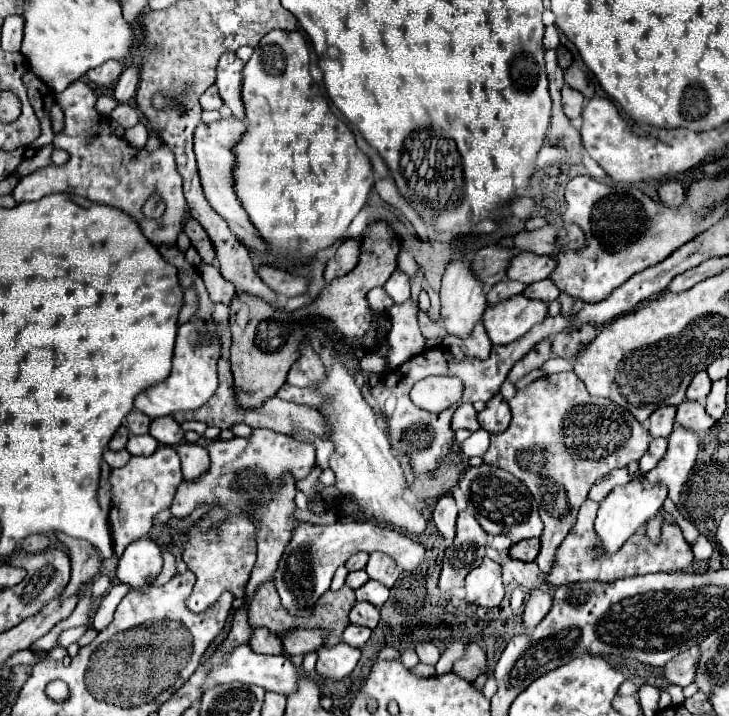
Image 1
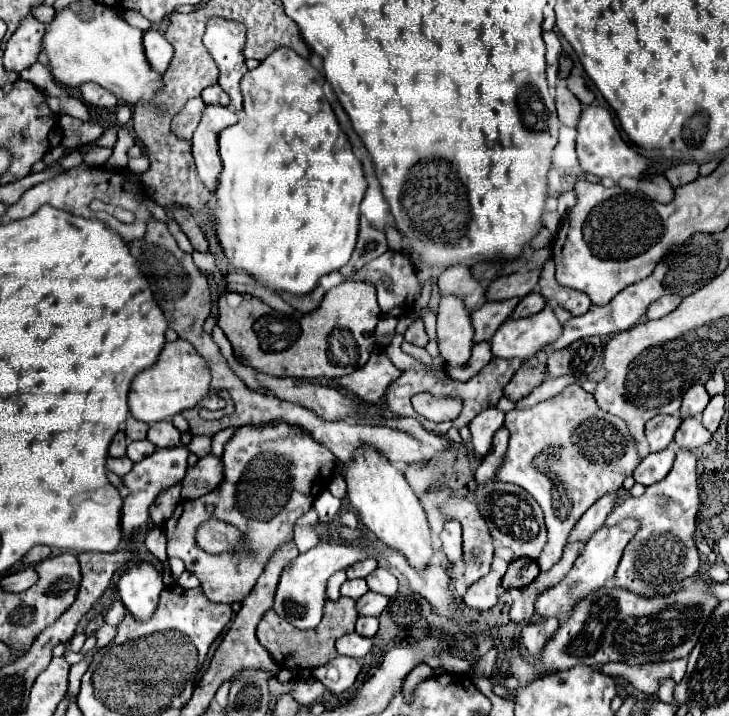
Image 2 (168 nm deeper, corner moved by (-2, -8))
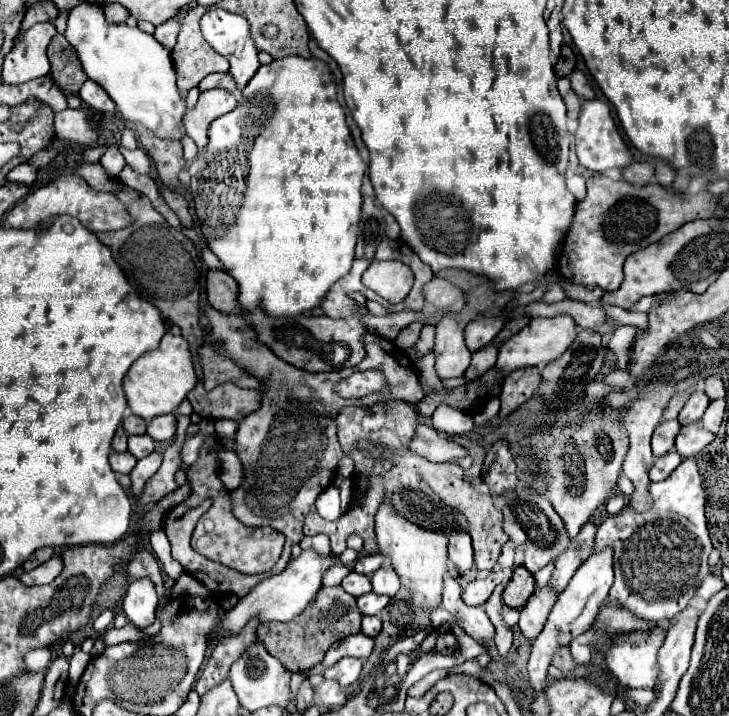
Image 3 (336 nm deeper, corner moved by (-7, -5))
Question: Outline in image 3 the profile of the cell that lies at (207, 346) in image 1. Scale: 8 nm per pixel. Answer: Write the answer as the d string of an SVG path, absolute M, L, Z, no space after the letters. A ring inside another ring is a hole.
M171 334L163 336L159 348L143 354L129 368L123 380L123 390L127 394L129 408L133 410L135 416L141 416L145 420L173 412L187 398L193 386L197 386L197 374L195 374L193 354L189 350L189 344L185 342L183 336L171 336Z

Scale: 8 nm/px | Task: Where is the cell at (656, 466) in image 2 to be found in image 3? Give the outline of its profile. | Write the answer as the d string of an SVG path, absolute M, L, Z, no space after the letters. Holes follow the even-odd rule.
M669 450L667 454L659 456L653 464L653 468L649 470L649 480L657 482L657 480L665 480L677 466L681 464L681 456L675 450Z

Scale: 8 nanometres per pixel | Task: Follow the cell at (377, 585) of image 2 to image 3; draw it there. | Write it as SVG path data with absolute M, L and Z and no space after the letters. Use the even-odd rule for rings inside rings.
M383 564L373 574L371 584L373 584L373 592L385 594L385 596L395 596L397 590L399 590L399 576L397 576L397 572L389 564Z

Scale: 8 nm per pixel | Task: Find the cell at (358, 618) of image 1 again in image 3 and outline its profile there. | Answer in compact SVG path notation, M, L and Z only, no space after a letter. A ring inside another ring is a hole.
M363 616L363 634L375 638L381 632L381 620L377 616Z

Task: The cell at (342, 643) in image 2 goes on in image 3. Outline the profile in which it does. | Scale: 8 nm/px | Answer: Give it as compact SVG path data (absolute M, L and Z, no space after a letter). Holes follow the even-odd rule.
M363 632L353 634L353 636L349 636L349 638L343 638L343 640L337 642L337 644L333 644L333 646L329 648L329 652L325 654L325 662L321 662L319 666L315 666L315 668L311 670L311 674L321 674L327 666L331 666L333 662L337 662L337 660L343 658L343 656L353 656L353 658L365 660L365 658L371 654L371 650L373 650L373 638L365 636Z

